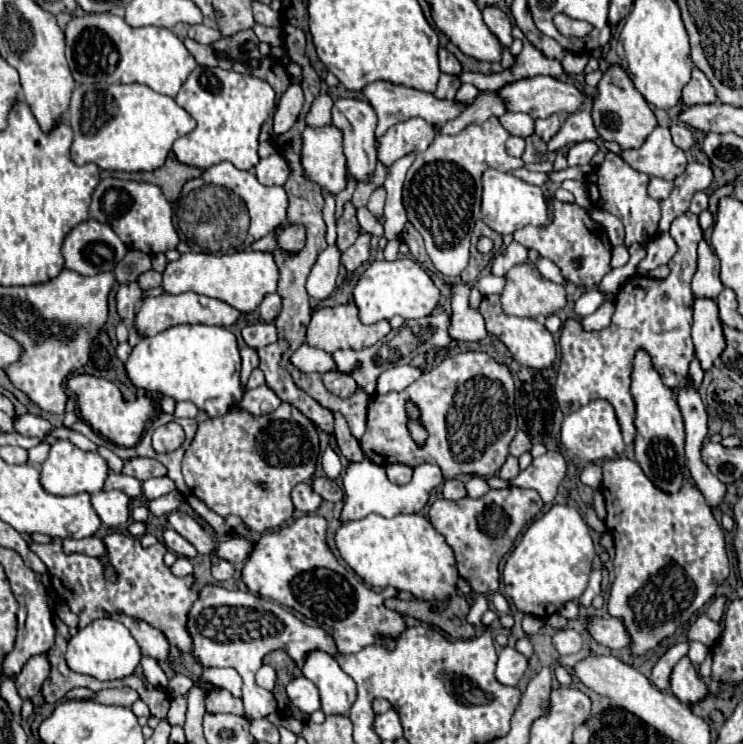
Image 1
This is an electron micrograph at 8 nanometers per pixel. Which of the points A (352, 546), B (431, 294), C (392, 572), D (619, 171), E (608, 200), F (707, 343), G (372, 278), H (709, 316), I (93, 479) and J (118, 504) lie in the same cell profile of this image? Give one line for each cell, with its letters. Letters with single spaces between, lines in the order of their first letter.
A C
B G
D E
F H
I
J

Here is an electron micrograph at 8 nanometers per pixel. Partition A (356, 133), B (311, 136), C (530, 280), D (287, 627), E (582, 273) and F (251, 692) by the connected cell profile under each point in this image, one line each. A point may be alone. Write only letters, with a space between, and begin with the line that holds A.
A
B
C
D F
E

